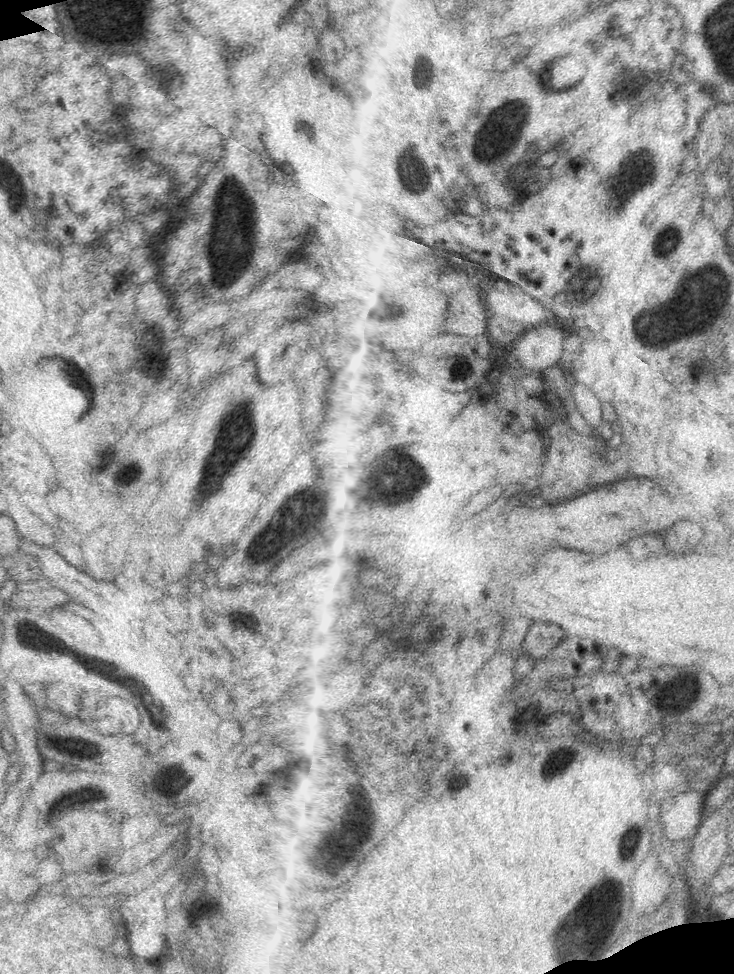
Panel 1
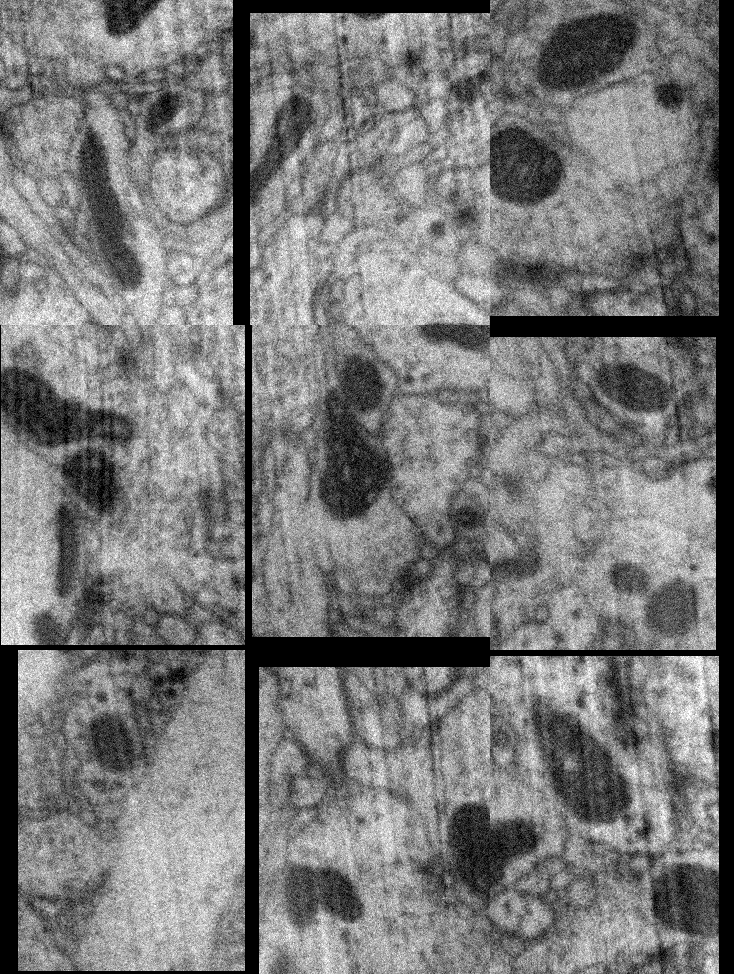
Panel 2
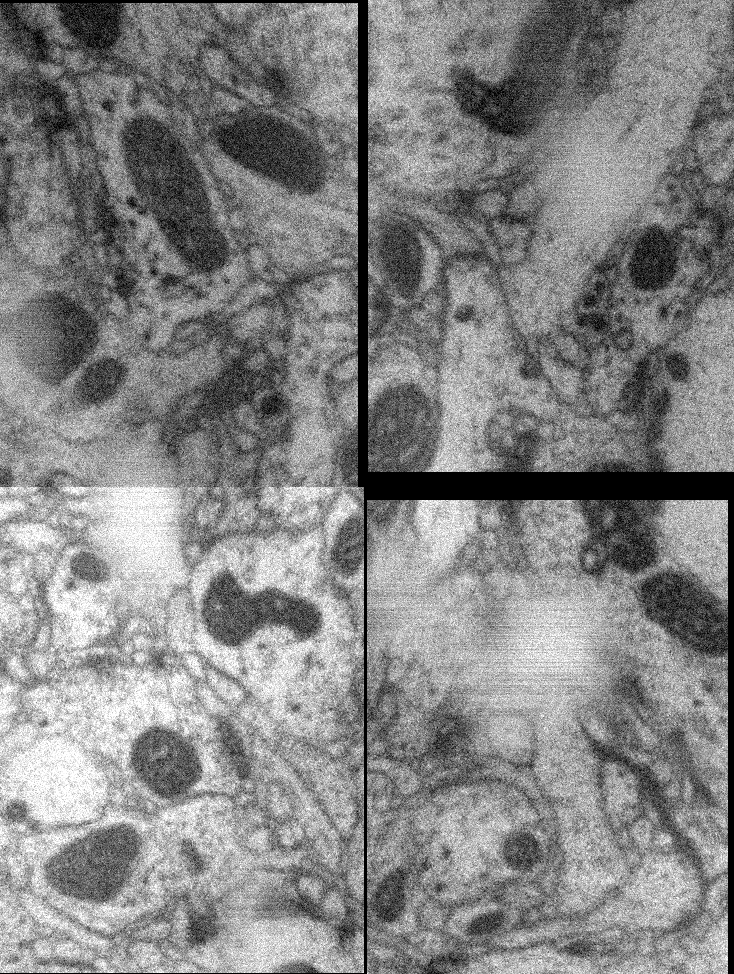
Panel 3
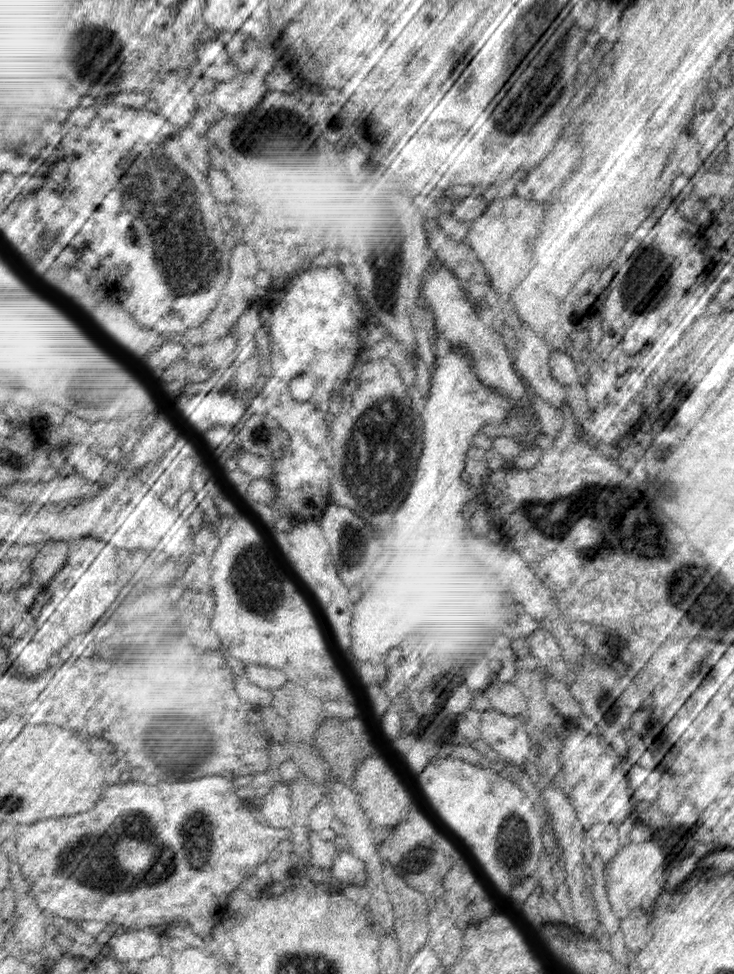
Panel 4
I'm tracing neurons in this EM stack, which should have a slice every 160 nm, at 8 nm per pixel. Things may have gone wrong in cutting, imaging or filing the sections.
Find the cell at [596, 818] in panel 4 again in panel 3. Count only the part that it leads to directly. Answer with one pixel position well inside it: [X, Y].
[621, 783]

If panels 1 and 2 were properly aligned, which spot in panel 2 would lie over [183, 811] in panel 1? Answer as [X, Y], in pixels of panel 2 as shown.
[77, 245]

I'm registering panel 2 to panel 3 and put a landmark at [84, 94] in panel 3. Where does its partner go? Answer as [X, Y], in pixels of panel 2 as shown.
[673, 815]

